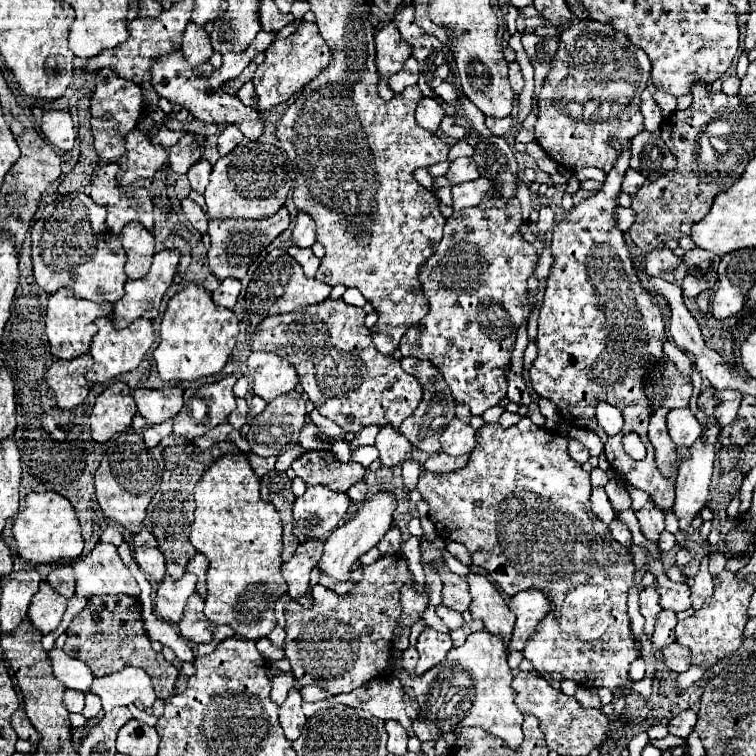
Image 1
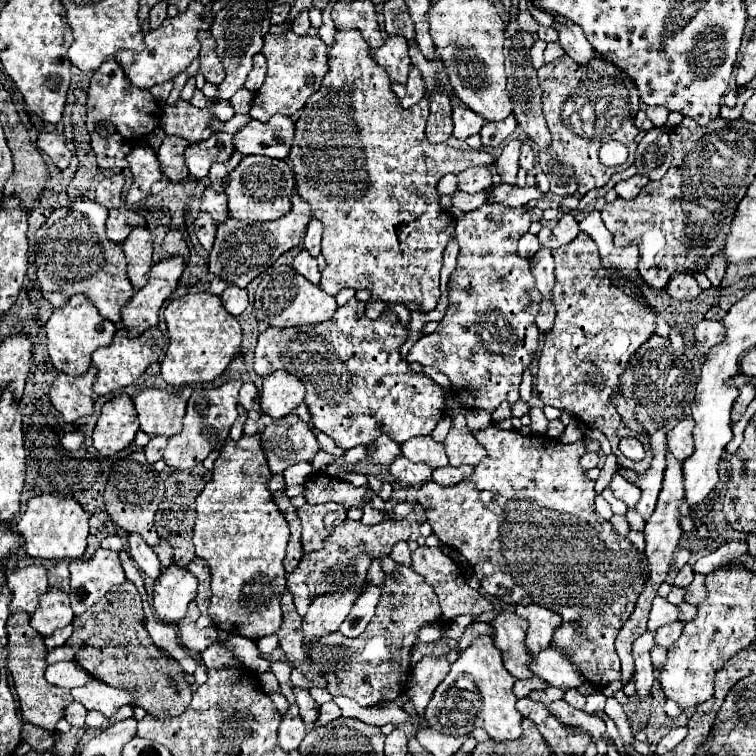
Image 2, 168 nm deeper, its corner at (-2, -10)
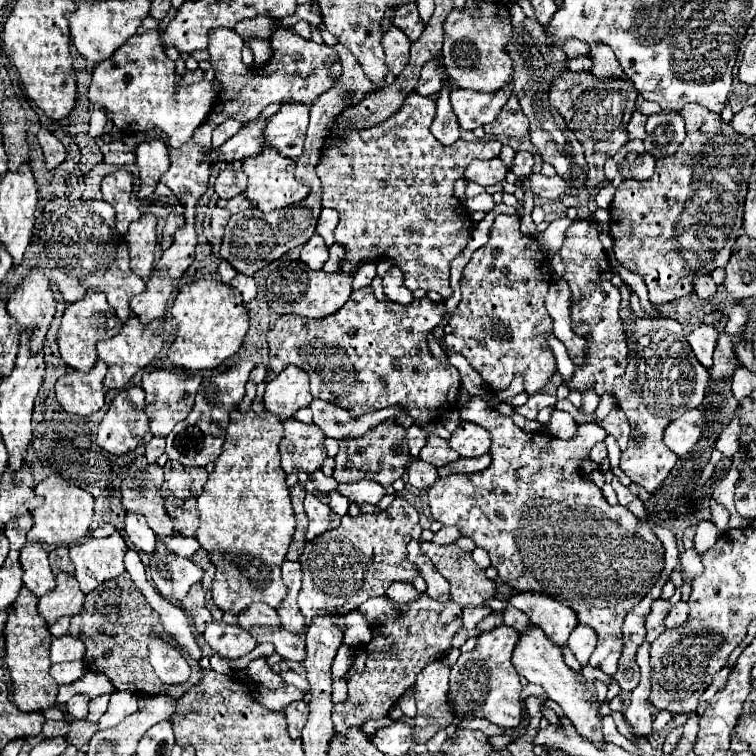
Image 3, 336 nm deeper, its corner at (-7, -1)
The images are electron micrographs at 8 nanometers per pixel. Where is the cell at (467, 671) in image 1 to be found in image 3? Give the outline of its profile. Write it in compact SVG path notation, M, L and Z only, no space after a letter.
M508 625L494 627L478 637L472 651L462 653L452 665L448 703L458 719L464 717L484 717L498 727L518 727L522 719L520 703L520 675L512 665L512 651L518 641L518 631Z

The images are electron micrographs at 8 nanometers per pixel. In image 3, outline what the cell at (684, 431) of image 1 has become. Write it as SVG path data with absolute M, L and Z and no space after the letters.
M690 409L676 421L672 421L664 431L664 443L678 455L684 457L700 439L704 427L702 409Z

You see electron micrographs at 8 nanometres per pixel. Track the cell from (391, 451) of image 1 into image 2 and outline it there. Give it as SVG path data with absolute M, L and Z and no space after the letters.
M403 456L391 464L391 474L403 486L421 486L421 482L431 480L431 472L433 472L433 468L429 468L427 464L423 464L423 462L415 464L411 460L405 460Z

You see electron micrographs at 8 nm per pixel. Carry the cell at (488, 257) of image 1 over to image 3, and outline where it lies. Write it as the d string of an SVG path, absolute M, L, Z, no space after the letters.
M498 215L490 231L490 241L474 251L472 259L462 271L462 301L450 317L452 333L442 335L440 345L448 351L454 349L456 353L464 355L468 363L482 375L488 389L492 389L494 393L506 389L512 383L514 375L520 373L524 377L526 393L534 395L548 383L548 379L556 371L554 355L548 349L544 337L544 333L552 331L552 319L544 307L544 297L550 283L548 279L544 279L546 263L546 255L538 249L536 241L520 233L520 219L512 215Z

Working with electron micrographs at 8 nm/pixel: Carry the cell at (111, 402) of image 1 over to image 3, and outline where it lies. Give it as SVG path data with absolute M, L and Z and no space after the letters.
M130 387L120 391L110 403L100 427L96 443L112 455L124 455L136 449L150 431L144 413L144 389Z

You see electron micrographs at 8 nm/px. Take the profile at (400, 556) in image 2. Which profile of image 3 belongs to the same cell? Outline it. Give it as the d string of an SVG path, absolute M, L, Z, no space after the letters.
M410 541L408 543L408 559L410 563L414 563L420 571L420 575L424 577L424 581L428 583L428 589L426 593L430 593L430 597L438 599L438 601L448 601L450 599L450 587L448 587L448 581L434 569L434 565L430 563L430 559L420 551L420 545L418 541Z

